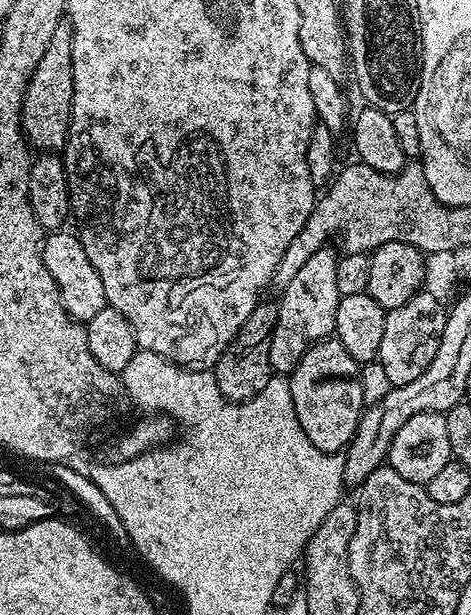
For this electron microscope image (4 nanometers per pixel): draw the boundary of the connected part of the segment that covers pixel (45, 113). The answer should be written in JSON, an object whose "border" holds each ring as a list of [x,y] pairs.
{"border":[[[64,23],[53,31],[53,39],[49,39],[49,47],[45,47],[45,55],[33,71],[29,79],[29,87],[23,96],[23,136],[36,150],[59,151],[67,144],[67,132],[71,122],[73,107],[73,39],[71,26]]]}

